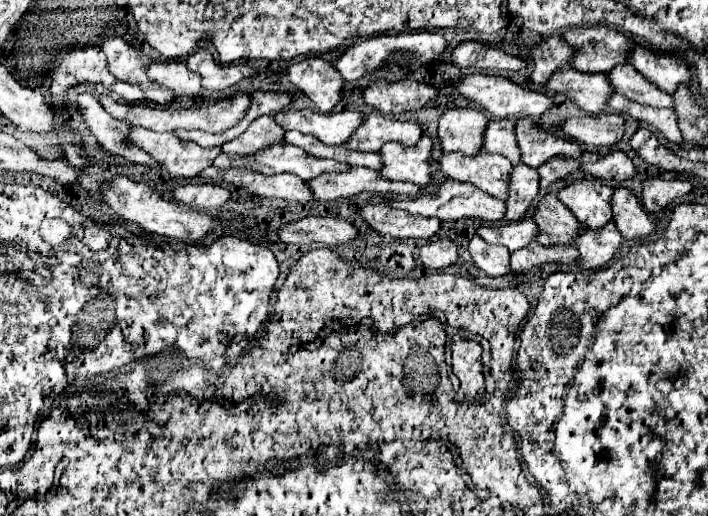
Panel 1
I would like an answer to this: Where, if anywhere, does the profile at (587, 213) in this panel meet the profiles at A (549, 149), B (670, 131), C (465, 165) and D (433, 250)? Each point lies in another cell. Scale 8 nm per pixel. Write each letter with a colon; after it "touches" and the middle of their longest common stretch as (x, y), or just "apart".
A: apart
B: apart
C: apart
D: apart

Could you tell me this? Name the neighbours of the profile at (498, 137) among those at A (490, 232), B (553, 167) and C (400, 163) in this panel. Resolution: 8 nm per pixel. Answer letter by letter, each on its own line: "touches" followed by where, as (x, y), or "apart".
A: apart
B: apart
C: apart

